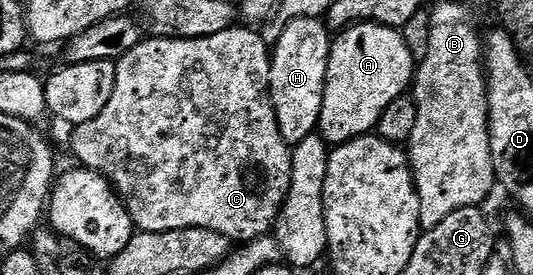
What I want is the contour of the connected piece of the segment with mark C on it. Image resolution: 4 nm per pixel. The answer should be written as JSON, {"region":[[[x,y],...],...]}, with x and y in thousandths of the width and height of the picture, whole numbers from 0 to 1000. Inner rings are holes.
{"region":[[[454,87],[420,116],[405,116],[405,131],[388,138],[276,135],[263,160],[255,160],[248,189],[220,215],[218,291],[210,349],[203,349],[203,378],[195,378],[195,400],[184,422],[129,476],[131,531],[159,615],[178,618],[205,655],[261,840],[319,844],[330,829],[398,829],[398,844],[413,844],[422,865],[448,865],[445,876],[454,887],[469,880],[475,865],[497,865],[520,825],[529,749],[548,669],[552,578],[546,520],[535,516],[525,495],[525,451],[518,436],[518,407],[507,360],[508,207],[508,171],[495,160],[490,120]]]}

